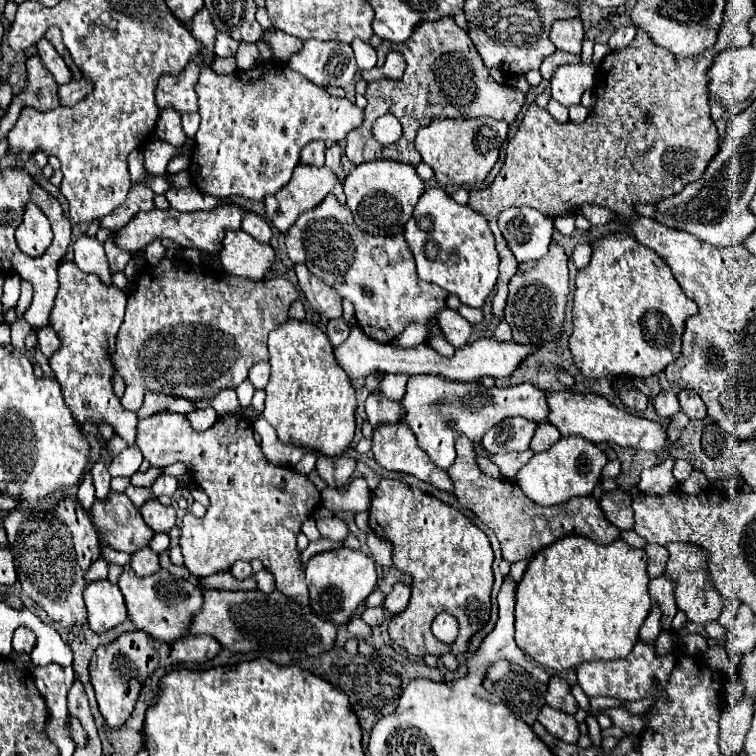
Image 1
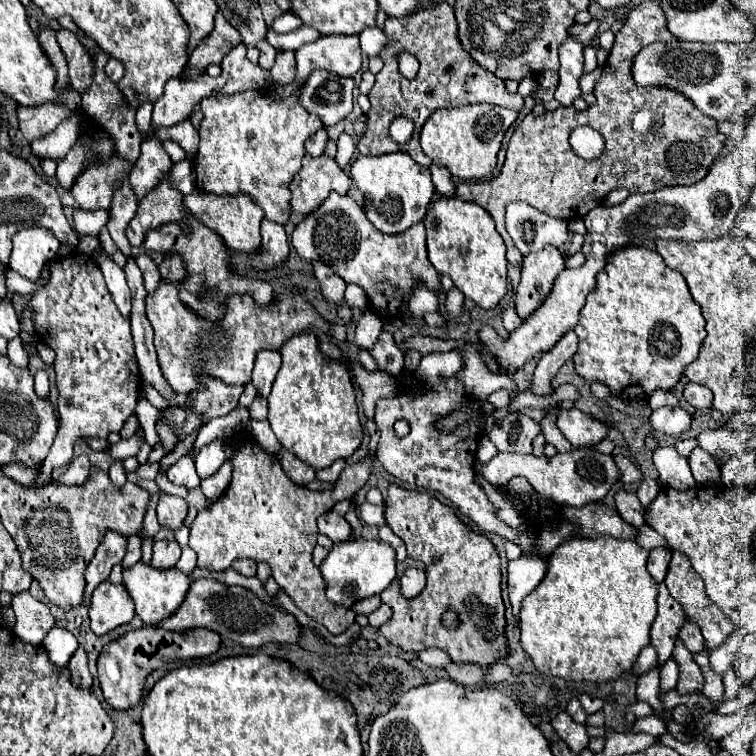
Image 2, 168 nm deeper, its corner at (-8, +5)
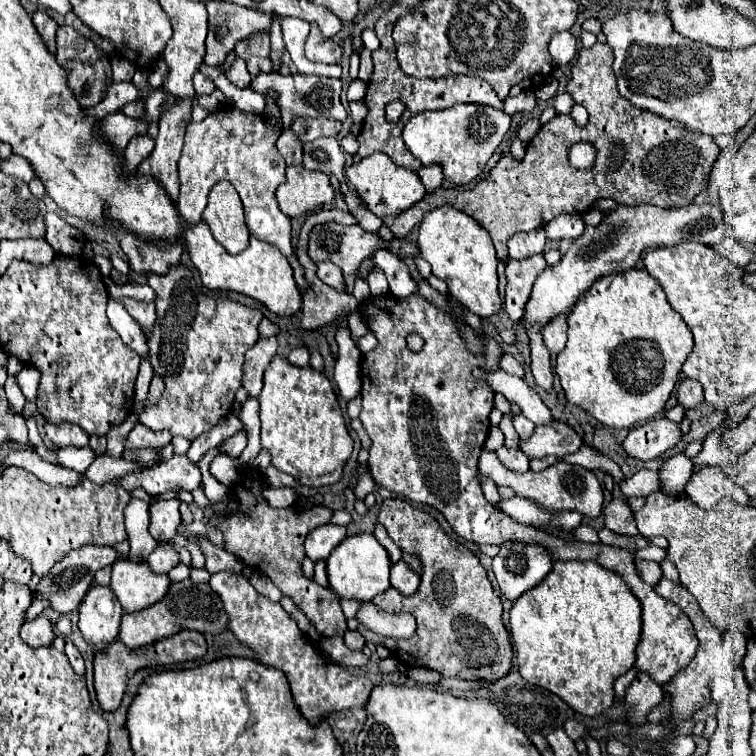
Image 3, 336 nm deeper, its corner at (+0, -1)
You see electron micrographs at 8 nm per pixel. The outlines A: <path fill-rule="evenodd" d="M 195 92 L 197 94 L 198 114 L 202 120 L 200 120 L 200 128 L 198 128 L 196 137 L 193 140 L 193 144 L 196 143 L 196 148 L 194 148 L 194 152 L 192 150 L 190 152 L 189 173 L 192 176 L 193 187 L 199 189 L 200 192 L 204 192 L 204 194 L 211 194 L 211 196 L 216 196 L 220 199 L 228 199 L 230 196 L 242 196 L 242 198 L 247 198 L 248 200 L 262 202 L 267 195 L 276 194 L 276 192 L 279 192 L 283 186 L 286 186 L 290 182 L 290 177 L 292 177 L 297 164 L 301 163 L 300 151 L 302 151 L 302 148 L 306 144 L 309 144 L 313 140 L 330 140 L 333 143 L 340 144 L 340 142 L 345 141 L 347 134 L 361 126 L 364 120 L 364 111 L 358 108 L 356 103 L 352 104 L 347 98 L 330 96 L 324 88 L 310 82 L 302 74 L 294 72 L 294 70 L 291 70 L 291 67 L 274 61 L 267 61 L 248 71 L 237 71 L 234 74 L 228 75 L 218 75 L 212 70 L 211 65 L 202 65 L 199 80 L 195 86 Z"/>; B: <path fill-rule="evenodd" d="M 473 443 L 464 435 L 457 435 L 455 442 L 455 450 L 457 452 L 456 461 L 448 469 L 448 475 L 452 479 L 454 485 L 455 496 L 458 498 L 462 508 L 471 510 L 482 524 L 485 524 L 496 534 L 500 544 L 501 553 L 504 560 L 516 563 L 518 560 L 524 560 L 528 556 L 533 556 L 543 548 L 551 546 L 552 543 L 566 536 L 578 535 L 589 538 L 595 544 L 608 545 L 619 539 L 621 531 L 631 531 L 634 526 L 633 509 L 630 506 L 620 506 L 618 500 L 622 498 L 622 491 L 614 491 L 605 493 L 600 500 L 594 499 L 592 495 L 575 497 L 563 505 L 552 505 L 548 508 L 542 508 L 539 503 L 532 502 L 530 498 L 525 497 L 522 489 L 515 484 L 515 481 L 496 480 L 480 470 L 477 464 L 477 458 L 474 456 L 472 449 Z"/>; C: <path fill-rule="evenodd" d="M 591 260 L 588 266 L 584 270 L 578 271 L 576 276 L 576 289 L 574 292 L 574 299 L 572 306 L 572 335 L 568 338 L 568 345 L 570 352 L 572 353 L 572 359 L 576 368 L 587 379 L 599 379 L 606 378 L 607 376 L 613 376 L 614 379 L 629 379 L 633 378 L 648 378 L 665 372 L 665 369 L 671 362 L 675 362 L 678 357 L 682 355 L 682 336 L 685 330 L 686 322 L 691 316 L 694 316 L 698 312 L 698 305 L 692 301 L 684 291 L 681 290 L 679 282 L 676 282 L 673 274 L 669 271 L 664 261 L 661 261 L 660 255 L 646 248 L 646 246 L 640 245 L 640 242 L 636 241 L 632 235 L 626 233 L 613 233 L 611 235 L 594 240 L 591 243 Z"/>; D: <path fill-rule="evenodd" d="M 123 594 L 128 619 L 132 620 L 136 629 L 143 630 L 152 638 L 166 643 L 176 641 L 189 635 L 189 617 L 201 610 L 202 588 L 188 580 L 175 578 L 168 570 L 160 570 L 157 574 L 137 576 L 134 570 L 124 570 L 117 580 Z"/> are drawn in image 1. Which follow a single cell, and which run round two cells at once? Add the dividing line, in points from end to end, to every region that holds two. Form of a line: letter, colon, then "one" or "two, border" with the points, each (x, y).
A: one
B: two, border (599, 500), (599, 505), (605, 516), (620, 531)
C: one
D: one

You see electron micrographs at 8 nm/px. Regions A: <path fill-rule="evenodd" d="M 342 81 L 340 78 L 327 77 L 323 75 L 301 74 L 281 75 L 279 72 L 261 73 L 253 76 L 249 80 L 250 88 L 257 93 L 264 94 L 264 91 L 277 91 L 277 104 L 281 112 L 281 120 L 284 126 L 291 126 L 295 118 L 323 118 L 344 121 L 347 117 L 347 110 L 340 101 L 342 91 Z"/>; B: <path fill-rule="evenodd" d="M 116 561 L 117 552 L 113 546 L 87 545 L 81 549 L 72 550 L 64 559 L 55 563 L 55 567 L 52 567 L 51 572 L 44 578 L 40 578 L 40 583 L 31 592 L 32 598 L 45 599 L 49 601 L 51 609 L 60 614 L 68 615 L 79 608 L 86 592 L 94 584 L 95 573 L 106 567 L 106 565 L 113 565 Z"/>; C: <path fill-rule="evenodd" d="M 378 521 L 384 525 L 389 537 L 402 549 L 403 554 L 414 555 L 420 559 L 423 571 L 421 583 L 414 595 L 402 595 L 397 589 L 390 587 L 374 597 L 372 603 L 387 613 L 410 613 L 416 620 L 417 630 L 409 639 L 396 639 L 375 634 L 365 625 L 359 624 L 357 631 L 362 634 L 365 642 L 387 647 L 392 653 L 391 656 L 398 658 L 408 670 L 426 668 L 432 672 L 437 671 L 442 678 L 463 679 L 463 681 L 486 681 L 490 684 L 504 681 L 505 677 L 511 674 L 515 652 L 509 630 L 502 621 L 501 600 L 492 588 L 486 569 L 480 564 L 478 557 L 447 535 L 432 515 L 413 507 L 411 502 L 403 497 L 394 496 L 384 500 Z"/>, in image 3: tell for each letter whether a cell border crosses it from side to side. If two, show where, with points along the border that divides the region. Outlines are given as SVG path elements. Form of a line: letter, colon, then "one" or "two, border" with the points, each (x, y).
A: one
B: one
C: one

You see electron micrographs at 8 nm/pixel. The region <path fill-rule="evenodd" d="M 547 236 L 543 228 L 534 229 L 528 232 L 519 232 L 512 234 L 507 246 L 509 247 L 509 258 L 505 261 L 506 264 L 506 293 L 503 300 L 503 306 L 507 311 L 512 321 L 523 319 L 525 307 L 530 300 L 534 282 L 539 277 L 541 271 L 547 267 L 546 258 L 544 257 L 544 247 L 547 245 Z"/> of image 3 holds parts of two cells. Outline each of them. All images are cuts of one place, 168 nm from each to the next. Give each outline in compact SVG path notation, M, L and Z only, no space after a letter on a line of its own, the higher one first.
M543 228L512 234L507 242L509 247L508 259L521 260L532 257L532 255L543 254L547 239Z
M536 254L521 260L507 259L505 264L508 285L503 306L512 321L521 322L534 282L547 267L546 258L544 254Z

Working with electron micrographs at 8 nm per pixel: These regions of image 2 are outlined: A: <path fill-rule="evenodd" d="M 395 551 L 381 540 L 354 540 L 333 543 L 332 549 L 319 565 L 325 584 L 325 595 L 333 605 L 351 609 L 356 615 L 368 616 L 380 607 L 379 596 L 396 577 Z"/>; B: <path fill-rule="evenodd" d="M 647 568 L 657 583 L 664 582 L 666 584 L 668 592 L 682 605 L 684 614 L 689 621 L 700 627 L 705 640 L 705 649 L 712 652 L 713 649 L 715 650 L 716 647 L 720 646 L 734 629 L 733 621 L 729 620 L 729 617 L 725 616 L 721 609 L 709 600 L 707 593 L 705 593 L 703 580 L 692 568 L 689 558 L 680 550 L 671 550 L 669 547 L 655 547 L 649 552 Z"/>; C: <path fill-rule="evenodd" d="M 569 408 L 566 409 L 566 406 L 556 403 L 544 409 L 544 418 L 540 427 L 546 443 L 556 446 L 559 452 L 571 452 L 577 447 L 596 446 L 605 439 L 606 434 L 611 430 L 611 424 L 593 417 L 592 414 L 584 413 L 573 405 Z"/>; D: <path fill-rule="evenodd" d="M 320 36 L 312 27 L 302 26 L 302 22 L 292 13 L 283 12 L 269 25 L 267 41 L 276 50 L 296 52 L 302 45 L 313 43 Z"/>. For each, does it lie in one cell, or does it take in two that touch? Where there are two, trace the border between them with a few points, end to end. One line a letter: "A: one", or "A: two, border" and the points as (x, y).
A: two, border (378, 596), (372, 595), (362, 598), (351, 607)
B: two, border (672, 550), (668, 566), (663, 581)
C: two, border (563, 406), (556, 417), (556, 425), (561, 434), (575, 447)
D: two, border (301, 26), (286, 32), (269, 32)

